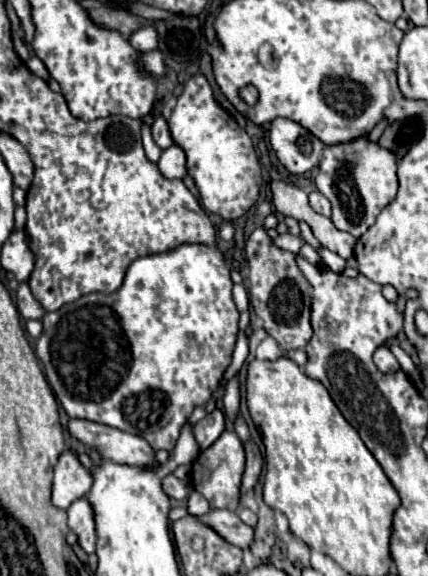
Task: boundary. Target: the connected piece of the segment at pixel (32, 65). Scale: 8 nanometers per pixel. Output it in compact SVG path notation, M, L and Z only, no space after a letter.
M31 55L31 59L27 61L27 67L37 75L37 77L41 77L41 79L49 79L49 73L47 73L47 69L45 69L45 65L41 63L41 59L37 59L35 55Z

